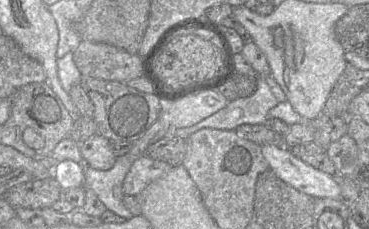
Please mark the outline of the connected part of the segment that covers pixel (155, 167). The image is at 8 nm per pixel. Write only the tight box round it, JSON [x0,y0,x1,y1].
[122,155,170,196]

